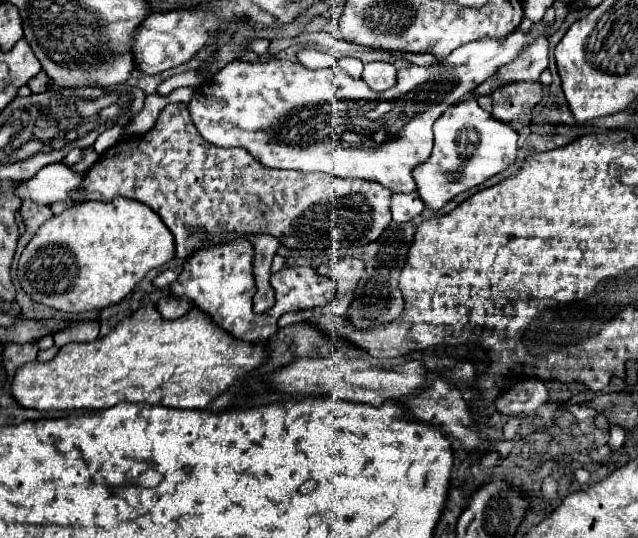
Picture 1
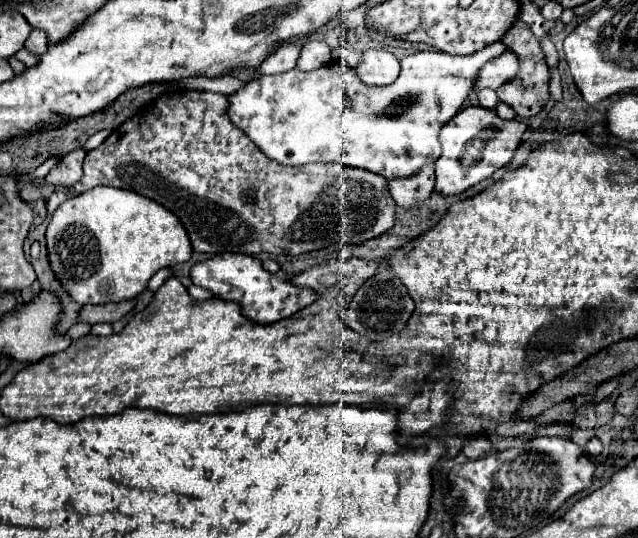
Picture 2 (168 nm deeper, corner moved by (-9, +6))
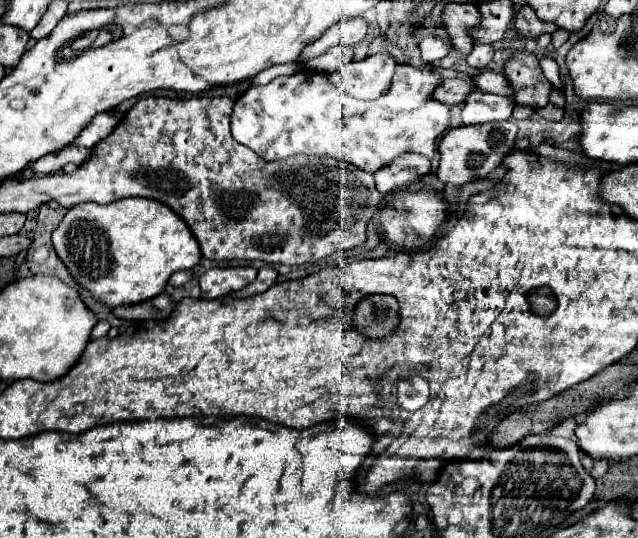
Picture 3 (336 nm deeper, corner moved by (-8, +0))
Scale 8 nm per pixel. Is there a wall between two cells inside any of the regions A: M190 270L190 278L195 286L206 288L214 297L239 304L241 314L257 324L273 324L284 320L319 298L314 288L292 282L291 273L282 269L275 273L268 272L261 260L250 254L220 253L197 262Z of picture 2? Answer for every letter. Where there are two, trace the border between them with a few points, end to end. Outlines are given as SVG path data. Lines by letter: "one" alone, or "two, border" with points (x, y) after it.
A: one

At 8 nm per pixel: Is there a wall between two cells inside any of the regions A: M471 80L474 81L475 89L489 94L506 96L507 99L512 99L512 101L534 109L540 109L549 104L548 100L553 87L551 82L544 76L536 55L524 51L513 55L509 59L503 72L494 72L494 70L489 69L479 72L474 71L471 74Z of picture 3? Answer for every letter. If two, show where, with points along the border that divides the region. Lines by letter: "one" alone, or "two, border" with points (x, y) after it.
A: two, border (503, 72), (513, 90), (515, 100)

